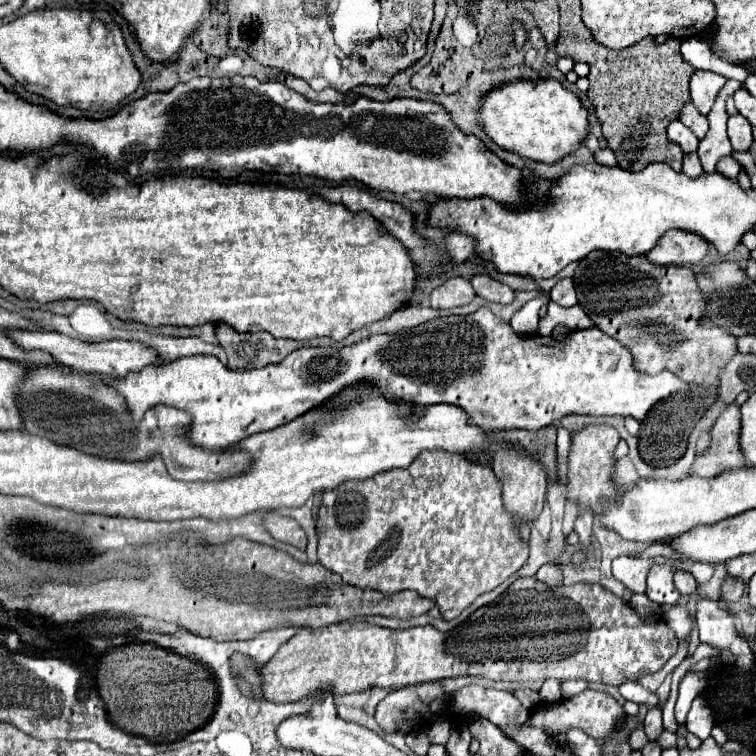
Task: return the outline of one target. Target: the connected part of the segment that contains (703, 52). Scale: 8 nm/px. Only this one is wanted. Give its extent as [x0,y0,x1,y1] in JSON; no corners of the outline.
[681,38,749,84]

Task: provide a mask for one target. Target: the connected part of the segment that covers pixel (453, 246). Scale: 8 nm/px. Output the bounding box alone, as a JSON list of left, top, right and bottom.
[445,232,475,262]

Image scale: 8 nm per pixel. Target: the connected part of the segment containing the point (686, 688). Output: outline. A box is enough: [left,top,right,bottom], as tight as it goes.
[675,672,707,724]

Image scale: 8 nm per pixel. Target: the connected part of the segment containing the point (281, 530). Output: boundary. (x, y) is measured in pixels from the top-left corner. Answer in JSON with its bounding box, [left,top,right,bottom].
[265,512,307,548]

